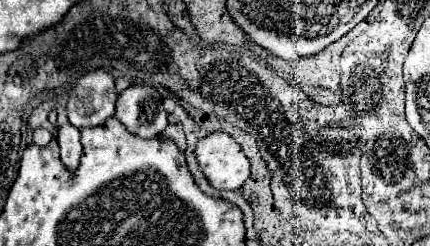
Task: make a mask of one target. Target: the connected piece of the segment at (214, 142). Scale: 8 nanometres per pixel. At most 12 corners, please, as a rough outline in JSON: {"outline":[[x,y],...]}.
{"outline":[[225,132],[201,138],[195,154],[209,184],[237,190],[249,160]]}

